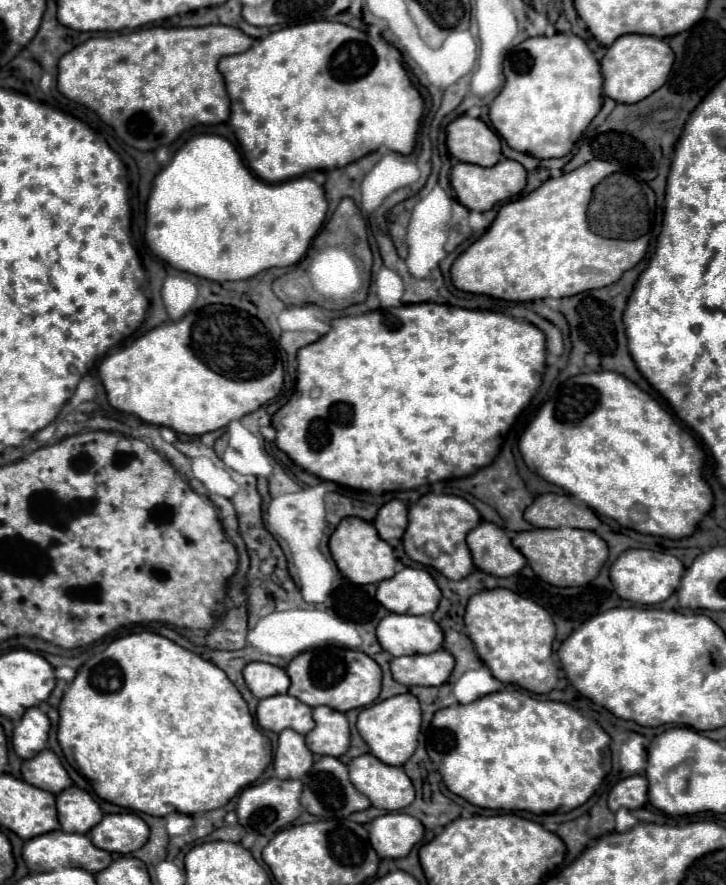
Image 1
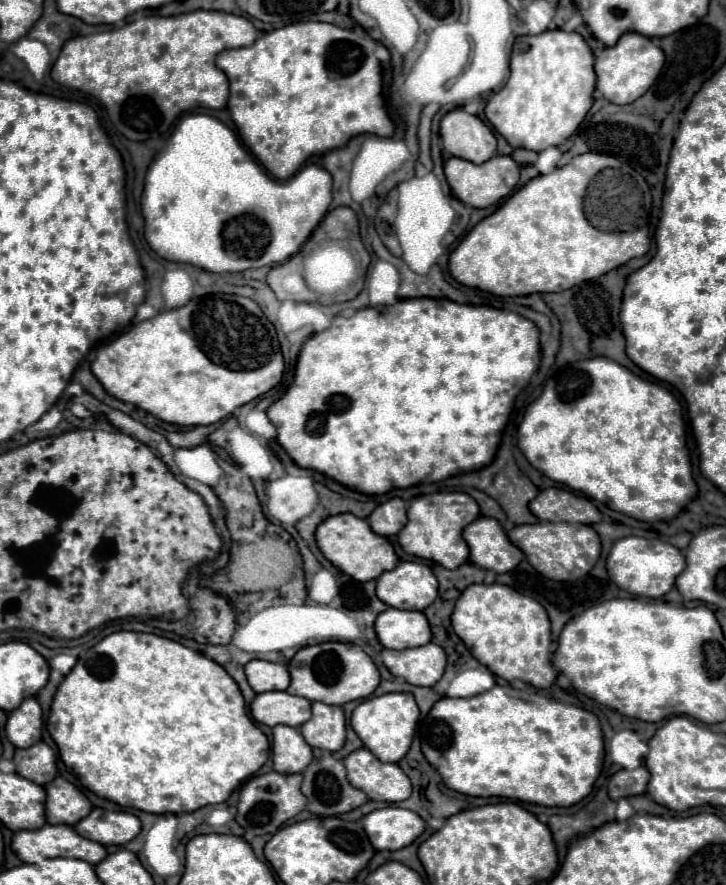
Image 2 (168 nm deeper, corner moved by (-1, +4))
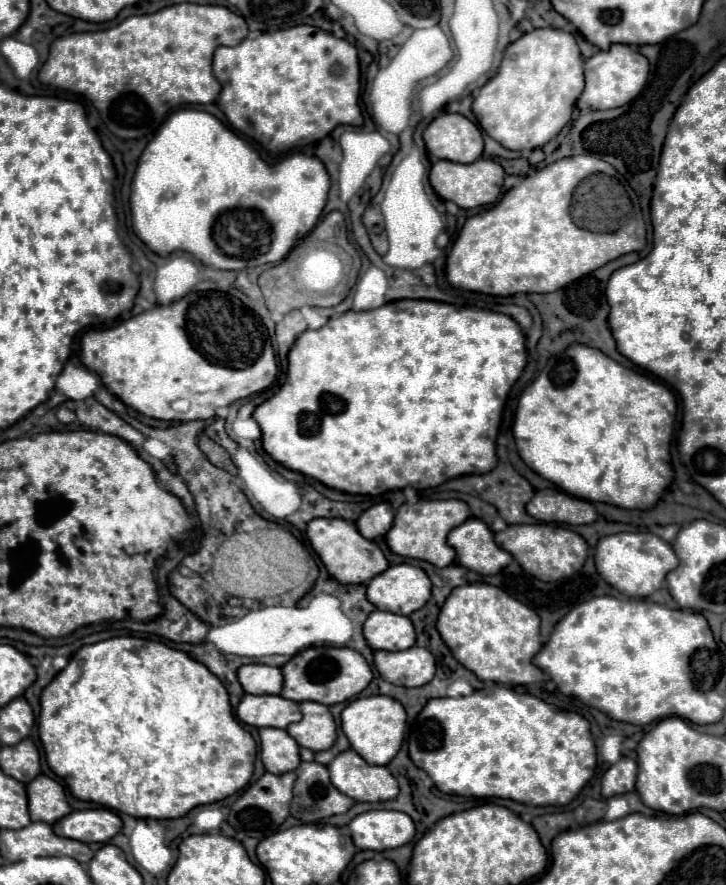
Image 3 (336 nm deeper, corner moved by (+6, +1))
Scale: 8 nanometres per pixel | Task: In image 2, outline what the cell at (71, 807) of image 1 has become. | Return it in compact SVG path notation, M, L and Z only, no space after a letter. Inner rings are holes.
M56 777L46 787L46 819L50 825L74 825L92 811L88 797L64 777Z

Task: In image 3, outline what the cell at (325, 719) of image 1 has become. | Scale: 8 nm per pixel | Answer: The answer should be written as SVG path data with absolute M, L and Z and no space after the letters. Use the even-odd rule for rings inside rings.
M301 702L299 704L303 718L291 726L287 726L287 732L295 742L303 748L309 748L313 752L327 750L333 746L337 732L335 732L335 720L327 706L317 702Z

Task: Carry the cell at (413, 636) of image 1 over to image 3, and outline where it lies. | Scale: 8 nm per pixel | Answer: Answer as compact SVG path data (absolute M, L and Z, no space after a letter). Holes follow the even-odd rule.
M375 610L363 624L363 634L373 650L407 650L415 644L415 628L407 616Z

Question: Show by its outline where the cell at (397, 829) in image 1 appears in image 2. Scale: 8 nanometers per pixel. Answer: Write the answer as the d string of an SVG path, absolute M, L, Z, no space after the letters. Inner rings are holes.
M384 807L364 819L366 835L376 851L398 851L408 847L424 831L424 821L410 809Z

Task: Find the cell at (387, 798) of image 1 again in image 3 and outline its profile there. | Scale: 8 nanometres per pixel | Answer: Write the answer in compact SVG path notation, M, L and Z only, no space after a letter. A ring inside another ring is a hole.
M345 750L327 766L331 784L355 802L383 802L399 794L397 780L385 766L367 764L355 750Z

